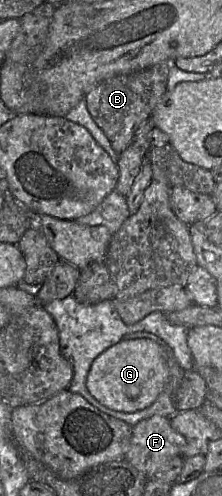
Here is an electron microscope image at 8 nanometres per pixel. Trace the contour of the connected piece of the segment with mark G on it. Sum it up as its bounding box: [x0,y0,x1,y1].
[86,339,169,413]

